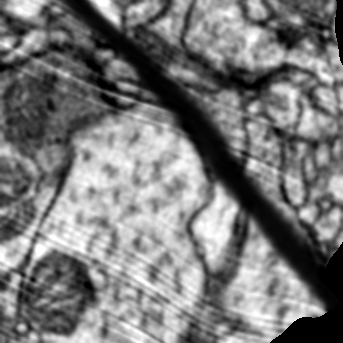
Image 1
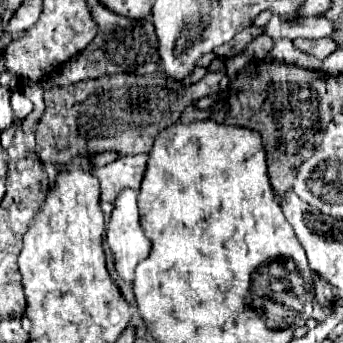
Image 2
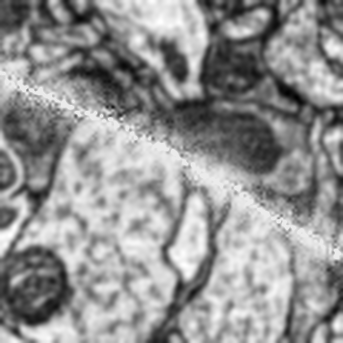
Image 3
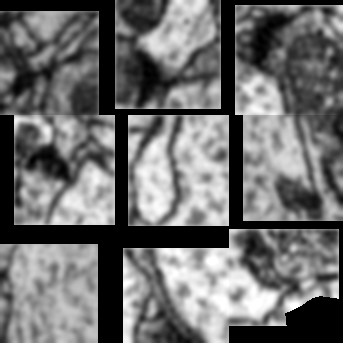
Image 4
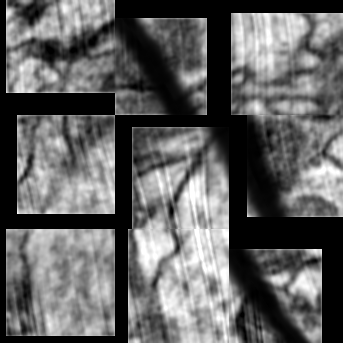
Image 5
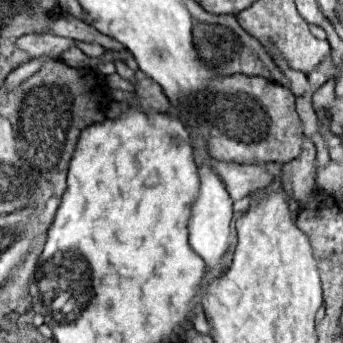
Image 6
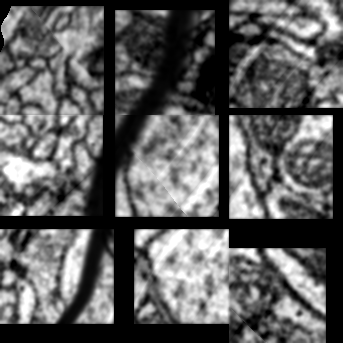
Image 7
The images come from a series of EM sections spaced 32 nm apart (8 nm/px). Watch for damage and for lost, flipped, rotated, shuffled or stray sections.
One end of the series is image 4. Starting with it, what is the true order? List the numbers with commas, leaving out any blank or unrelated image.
4, 6, 7, 3, 2, 5, 1

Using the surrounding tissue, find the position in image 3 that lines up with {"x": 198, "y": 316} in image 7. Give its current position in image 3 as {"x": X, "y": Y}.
{"x": 116, "y": 334}

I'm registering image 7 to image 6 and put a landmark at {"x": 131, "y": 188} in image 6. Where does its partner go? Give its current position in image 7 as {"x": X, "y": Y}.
{"x": 183, "y": 158}

